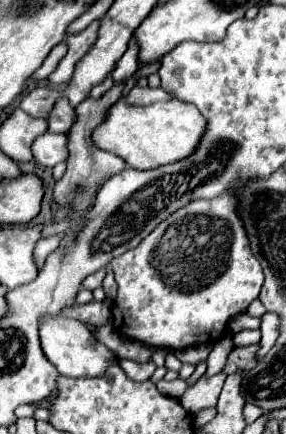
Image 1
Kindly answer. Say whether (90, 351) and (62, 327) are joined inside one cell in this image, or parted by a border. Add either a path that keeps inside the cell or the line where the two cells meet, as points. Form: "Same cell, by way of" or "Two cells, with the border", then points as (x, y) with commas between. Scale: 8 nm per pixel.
Same cell, by way of (68, 349)

